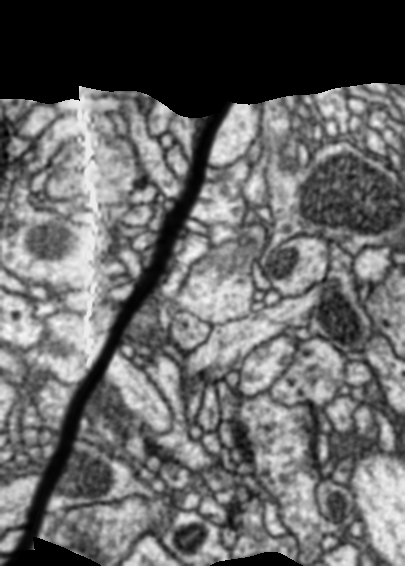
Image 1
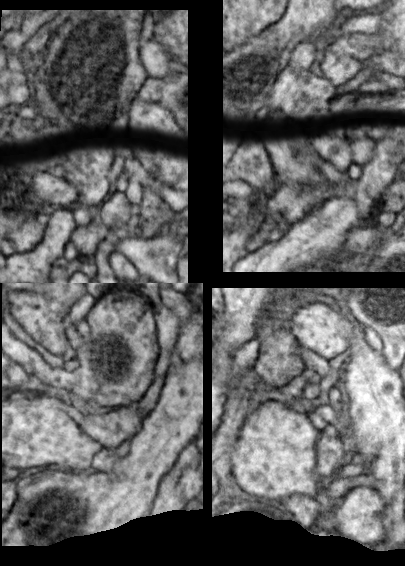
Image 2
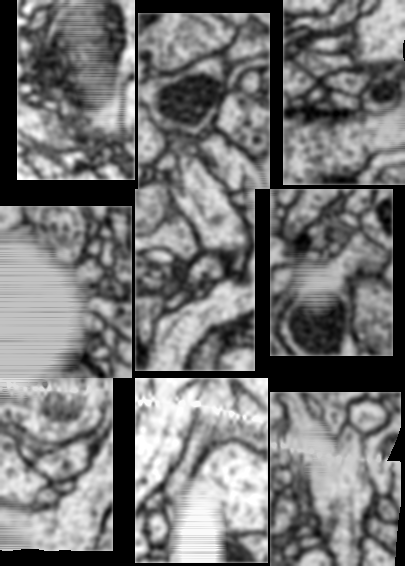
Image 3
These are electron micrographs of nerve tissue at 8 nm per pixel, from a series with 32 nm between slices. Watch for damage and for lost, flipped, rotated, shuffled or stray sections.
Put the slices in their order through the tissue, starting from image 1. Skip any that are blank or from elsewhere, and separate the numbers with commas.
1, 2, 3

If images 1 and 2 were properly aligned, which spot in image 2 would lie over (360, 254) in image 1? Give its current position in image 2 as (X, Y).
(145, 68)

